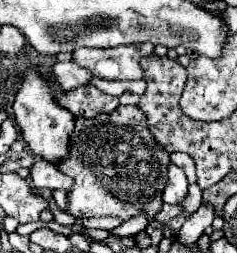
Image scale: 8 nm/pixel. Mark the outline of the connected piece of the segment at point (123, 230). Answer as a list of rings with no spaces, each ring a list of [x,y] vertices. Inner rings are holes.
[[[133,217],[131,221],[121,223],[117,229],[113,229],[111,233],[119,235],[119,237],[127,237],[127,235],[135,235],[139,231],[143,231],[147,227],[147,221],[143,221],[143,217]]]

